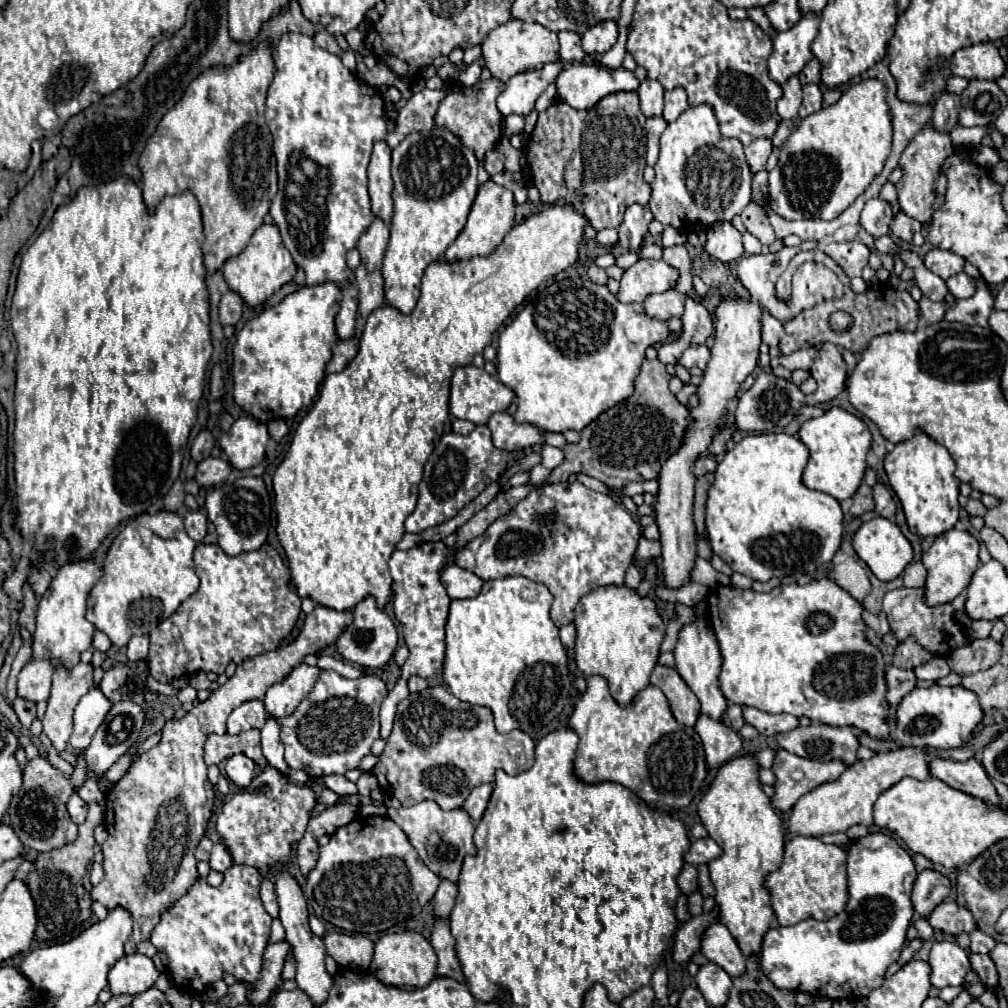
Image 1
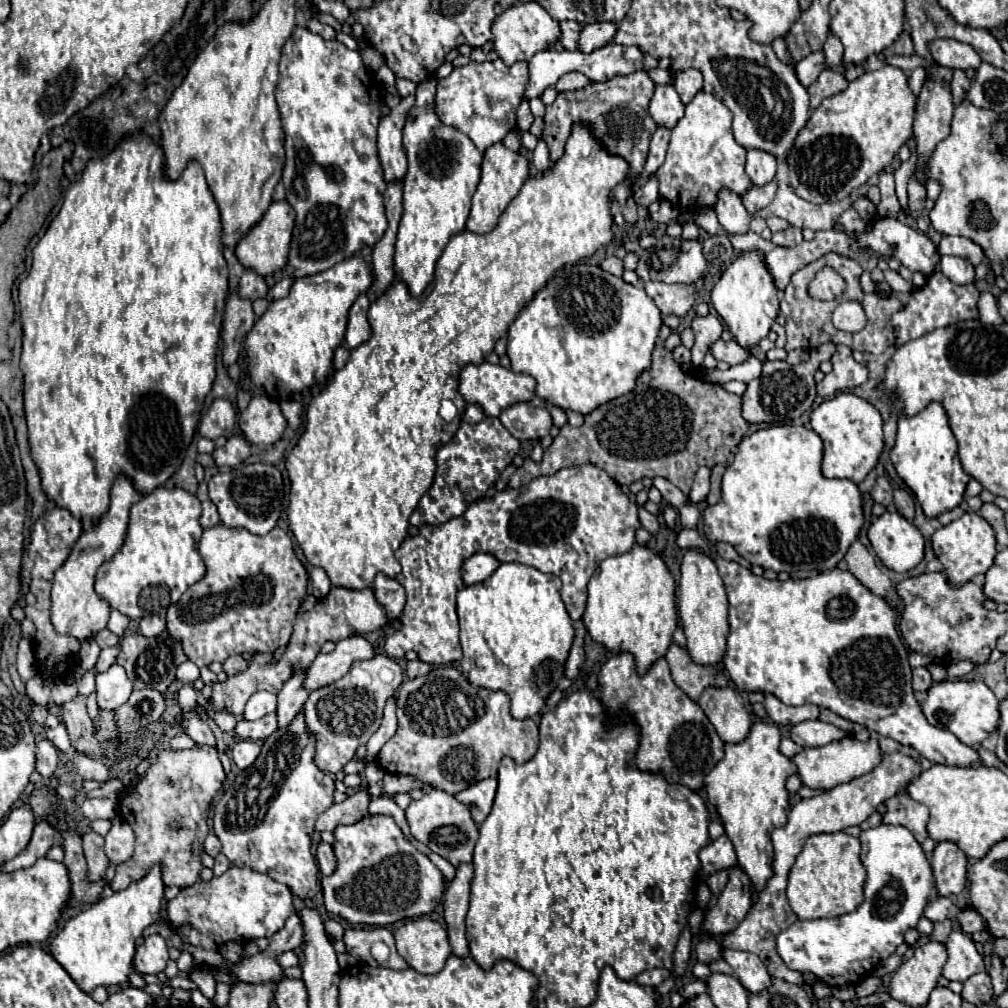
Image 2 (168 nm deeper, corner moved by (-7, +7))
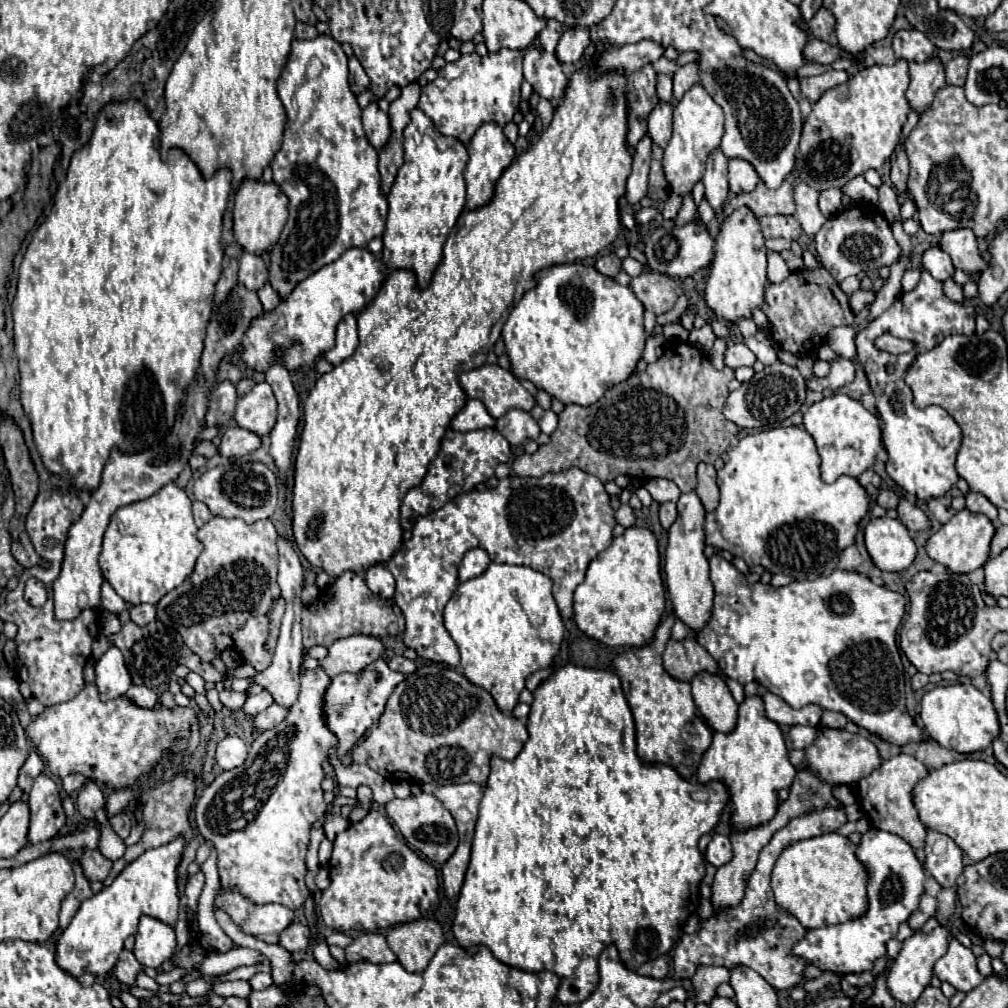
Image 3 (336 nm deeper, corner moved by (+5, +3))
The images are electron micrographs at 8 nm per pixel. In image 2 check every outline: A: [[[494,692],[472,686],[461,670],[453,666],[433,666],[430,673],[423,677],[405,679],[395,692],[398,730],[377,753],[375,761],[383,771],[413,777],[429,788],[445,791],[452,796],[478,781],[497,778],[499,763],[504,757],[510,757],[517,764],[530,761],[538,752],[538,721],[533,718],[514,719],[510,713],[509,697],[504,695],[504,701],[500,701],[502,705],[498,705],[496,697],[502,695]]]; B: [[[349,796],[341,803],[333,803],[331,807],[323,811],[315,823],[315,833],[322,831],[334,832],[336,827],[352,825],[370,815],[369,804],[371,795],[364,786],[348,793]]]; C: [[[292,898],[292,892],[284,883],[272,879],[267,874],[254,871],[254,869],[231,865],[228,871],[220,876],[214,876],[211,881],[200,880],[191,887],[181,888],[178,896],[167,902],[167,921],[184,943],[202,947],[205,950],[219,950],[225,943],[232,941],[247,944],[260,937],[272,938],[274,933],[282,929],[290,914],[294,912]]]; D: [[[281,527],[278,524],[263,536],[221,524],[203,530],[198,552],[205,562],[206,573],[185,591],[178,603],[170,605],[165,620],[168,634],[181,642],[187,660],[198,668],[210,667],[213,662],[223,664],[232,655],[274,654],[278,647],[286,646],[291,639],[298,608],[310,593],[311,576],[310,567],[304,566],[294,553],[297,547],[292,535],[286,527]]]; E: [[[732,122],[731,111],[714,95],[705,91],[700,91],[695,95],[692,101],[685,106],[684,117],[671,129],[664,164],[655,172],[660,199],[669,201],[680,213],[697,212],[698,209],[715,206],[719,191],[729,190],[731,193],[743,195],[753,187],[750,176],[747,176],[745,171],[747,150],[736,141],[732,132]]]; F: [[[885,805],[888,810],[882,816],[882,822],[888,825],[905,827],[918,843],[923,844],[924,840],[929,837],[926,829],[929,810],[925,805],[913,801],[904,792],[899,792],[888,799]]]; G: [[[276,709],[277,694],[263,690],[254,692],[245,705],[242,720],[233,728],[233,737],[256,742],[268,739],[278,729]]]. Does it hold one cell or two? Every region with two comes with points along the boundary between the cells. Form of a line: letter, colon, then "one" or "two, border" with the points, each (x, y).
A: one
B: one
C: one
D: one
E: one
F: one
G: two, border (274, 713), (270, 712), (256, 719), (243, 718)

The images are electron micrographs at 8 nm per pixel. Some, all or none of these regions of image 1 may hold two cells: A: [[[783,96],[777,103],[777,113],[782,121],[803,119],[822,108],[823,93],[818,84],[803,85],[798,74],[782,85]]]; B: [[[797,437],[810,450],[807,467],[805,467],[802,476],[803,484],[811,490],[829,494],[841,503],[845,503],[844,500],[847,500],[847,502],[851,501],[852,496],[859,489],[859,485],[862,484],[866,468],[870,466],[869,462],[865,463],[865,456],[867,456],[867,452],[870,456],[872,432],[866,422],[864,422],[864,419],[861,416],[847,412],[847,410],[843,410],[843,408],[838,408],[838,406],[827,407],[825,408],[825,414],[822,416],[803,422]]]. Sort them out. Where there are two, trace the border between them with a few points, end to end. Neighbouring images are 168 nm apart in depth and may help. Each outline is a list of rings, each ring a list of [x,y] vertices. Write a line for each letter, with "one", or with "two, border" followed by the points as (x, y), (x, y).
A: two, border (804, 85), (801, 88), (802, 99), (797, 112), (798, 118)
B: one

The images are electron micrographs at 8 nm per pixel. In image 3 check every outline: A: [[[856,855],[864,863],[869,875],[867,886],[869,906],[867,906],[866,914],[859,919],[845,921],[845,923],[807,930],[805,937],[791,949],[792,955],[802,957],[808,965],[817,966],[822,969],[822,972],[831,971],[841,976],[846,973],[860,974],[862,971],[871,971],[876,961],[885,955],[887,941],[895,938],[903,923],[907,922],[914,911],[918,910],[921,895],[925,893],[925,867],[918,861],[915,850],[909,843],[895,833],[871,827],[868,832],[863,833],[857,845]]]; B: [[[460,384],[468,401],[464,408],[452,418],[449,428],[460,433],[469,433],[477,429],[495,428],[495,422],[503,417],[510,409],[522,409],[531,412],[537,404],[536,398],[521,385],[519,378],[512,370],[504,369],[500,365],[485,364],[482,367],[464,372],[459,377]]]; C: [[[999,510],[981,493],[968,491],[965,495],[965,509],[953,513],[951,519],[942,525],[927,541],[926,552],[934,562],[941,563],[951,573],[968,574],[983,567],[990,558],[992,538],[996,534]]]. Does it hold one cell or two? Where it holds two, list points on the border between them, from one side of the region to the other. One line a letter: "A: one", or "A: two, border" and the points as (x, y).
A: one
B: two, border (468, 398), (477, 398), (496, 419)
C: two, border (965, 508), (970, 511), (982, 512), (995, 523)

